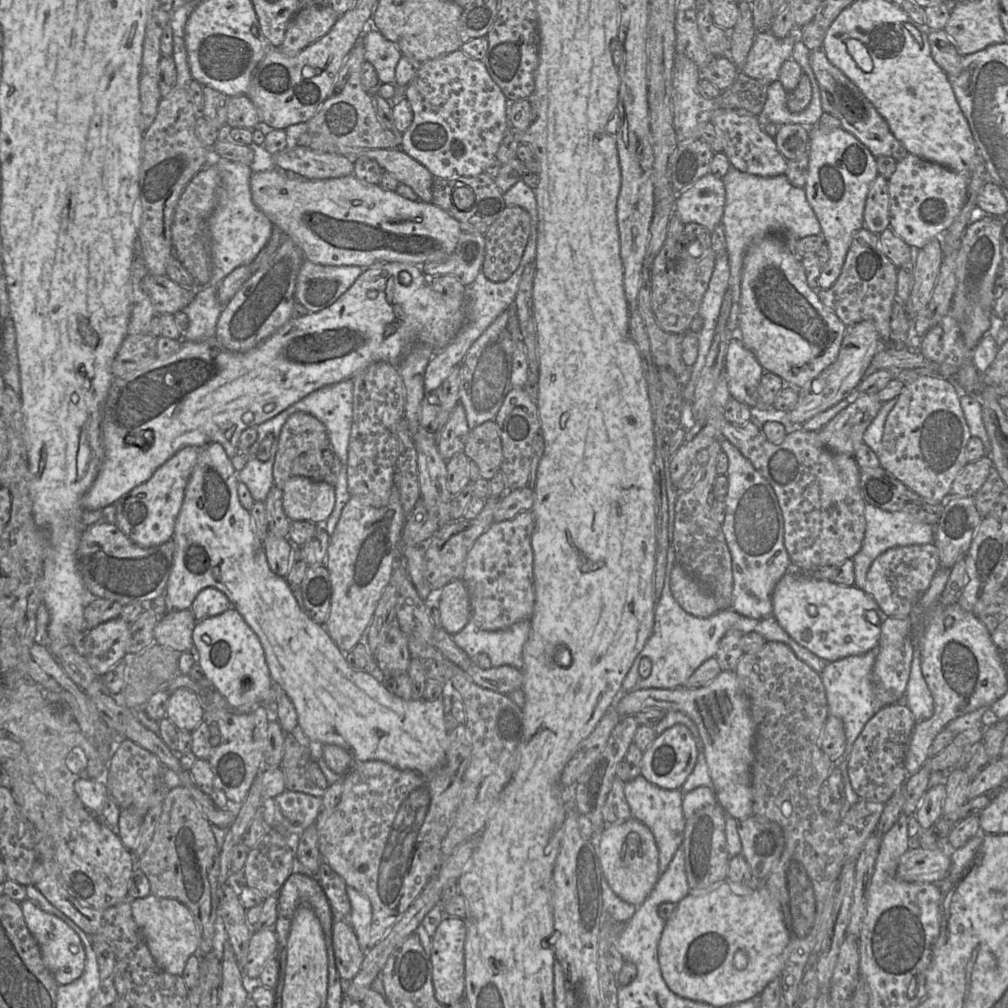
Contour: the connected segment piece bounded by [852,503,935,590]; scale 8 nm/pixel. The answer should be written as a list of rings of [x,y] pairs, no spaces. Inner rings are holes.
[[[865,504],[866,529],[861,549],[852,558],[854,563],[854,585],[863,590],[866,574],[873,561],[890,548],[909,545],[932,544],[935,541],[935,526],[920,522],[904,512],[889,512]]]

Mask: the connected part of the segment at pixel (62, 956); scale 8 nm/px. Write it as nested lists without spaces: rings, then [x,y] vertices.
[[[28,899],[23,900],[20,907],[25,924],[40,948],[43,962],[57,984],[66,985],[78,979],[85,967],[85,951],[78,935],[61,919],[41,910]]]

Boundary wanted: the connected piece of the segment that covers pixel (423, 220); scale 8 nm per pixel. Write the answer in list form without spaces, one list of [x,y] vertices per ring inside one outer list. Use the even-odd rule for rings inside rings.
[[[278,168],[253,171],[252,200],[274,226],[282,229],[301,248],[305,259],[332,266],[356,265],[369,268],[386,262],[423,265],[447,259],[456,249],[462,230],[457,220],[432,202],[412,201],[395,190],[360,181],[354,174],[340,178],[309,179]]]

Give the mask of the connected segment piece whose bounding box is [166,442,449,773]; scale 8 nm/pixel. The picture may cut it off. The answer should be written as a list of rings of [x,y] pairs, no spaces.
[[[214,442],[201,449],[196,465],[185,488],[183,504],[177,518],[172,537],[172,541],[175,546],[174,562],[166,586],[166,597],[168,599],[169,611],[191,609],[198,593],[205,588],[214,587],[223,592],[230,600],[232,607],[238,610],[247,624],[258,636],[265,652],[266,662],[273,683],[275,683],[279,689],[284,691],[292,701],[297,712],[299,728],[314,746],[322,746],[325,744],[338,745],[350,751],[353,755],[354,761],[356,762],[379,760],[401,770],[413,770],[419,773],[429,773],[441,767],[445,762],[449,733],[445,726],[442,697],[434,701],[426,701],[424,699],[403,700],[387,690],[380,680],[377,671],[355,670],[348,664],[345,654],[336,646],[327,633],[325,627],[312,621],[306,612],[299,607],[286,578],[276,575],[270,569],[266,553],[263,548],[263,542],[258,539],[255,533],[251,514],[241,505],[239,501],[237,490],[238,483],[238,472],[234,469],[230,458],[227,456],[221,444]]]

